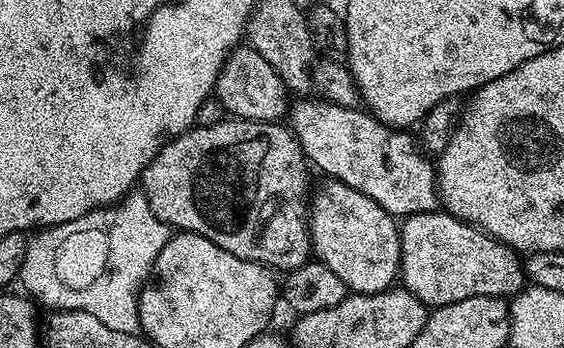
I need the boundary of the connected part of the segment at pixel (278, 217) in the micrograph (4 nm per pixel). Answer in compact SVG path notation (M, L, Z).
M229 116L210 126L194 125L178 138L172 138L145 166L139 190L147 204L151 204L151 212L174 231L198 234L211 240L211 244L219 244L231 256L258 262L277 272L288 272L311 258L307 221L309 170L305 152L288 125Z

